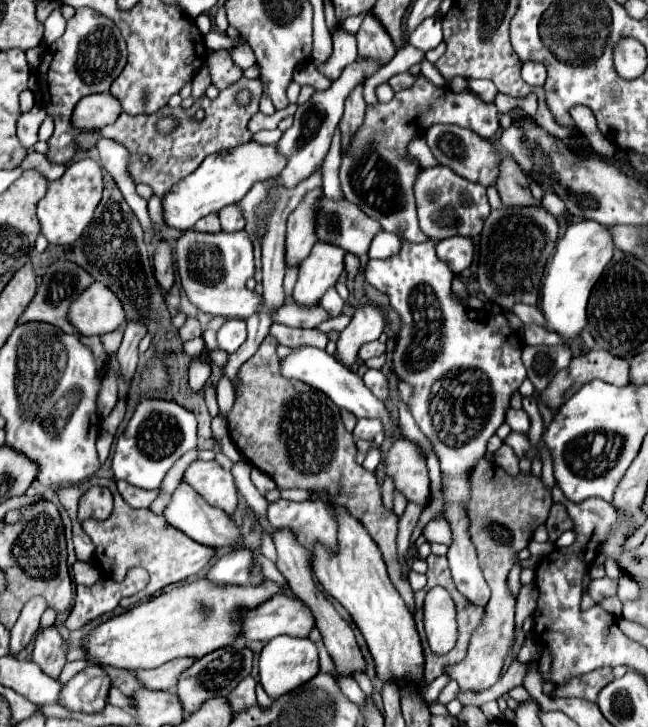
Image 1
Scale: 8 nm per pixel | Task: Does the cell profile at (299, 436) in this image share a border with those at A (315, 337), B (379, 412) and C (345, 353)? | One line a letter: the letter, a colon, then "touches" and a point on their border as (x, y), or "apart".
A: touches (275, 338)
B: touches (309, 385)
C: apart

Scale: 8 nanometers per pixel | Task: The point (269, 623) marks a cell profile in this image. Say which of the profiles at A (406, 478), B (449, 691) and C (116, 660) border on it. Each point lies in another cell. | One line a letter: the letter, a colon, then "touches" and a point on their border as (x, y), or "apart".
A: apart
B: apart
C: touches (252, 608)

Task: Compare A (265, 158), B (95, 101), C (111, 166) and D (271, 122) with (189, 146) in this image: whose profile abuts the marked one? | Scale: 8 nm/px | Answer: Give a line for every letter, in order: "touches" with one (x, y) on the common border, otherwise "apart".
A: touches (201, 163)
B: touches (112, 122)
C: touches (130, 155)
D: touches (249, 121)

